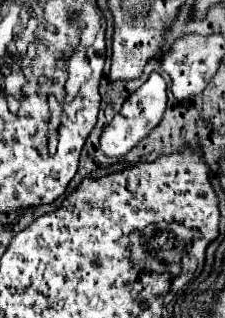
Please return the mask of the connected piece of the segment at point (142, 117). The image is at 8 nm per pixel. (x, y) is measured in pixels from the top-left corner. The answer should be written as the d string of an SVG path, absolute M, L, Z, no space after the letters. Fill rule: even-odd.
M152 73L150 79L138 91L134 91L126 99L126 103L120 109L120 113L104 129L104 133L100 137L102 153L108 155L108 157L122 157L122 155L126 155L134 145L138 145L140 139L144 139L160 123L164 109L166 109L166 81L160 75Z

